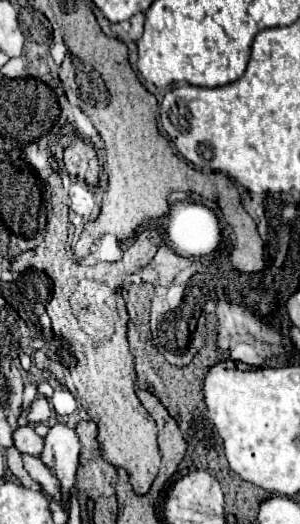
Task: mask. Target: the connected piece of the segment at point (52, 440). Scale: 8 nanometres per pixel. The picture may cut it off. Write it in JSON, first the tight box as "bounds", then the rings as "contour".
{"bounds":[41,422,79,502],"contour":[[[57,422],[55,426],[51,426],[49,434],[45,436],[45,450],[41,460],[61,480],[61,494],[65,502],[75,484],[75,470],[79,464],[77,458],[79,438],[75,430],[71,430],[65,422]]]}

